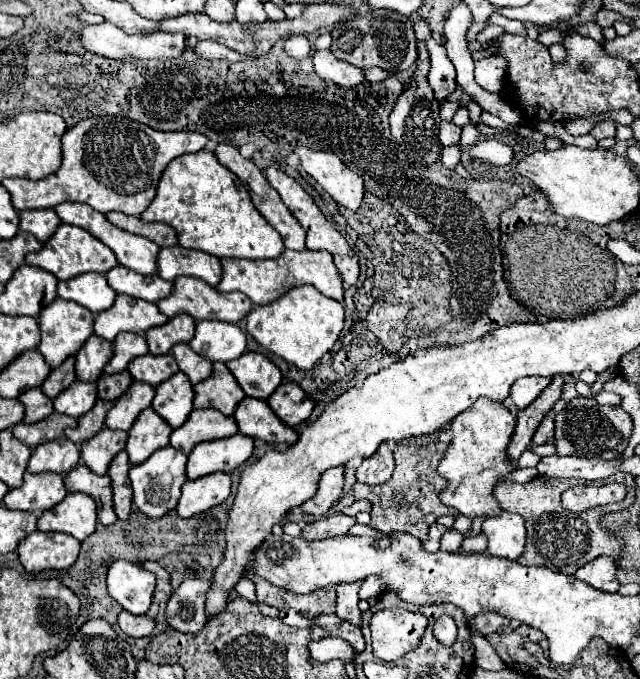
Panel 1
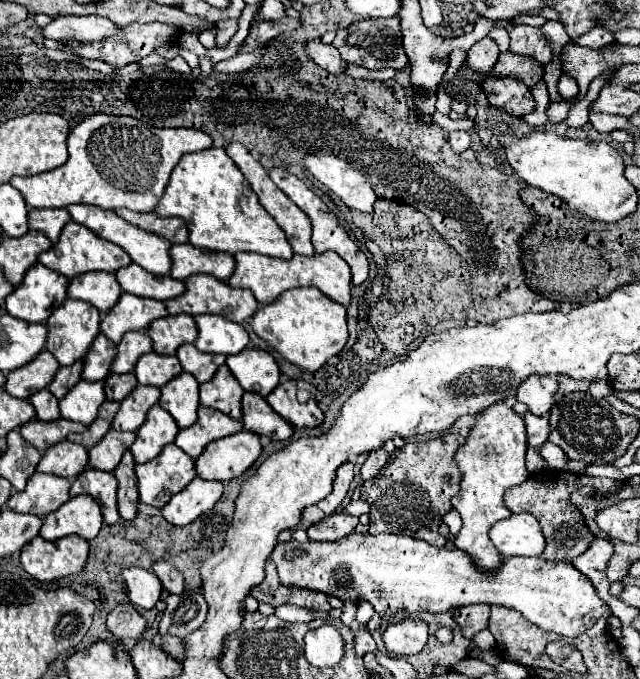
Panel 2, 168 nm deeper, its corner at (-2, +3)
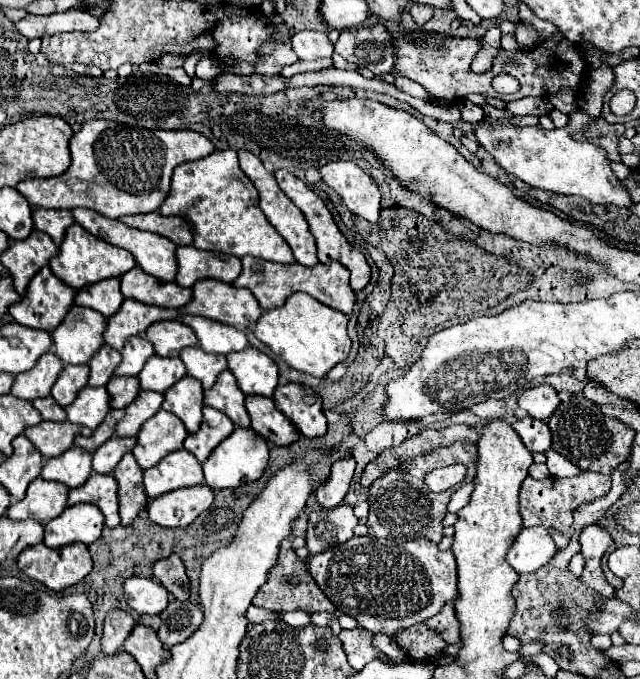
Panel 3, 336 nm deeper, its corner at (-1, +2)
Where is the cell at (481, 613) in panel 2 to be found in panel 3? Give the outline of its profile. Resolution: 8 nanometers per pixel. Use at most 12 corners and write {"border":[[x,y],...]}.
{"border":[[453,603],[425,625],[445,643],[459,643],[459,623]]}

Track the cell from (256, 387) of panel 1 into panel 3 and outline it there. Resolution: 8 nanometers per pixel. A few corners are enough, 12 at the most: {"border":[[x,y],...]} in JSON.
{"border":[[253,347],[227,363],[245,395],[273,395],[279,369]]}

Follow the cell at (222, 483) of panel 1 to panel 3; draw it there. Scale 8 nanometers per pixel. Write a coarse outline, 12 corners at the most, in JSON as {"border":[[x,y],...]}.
{"border":[[207,485],[171,491],[149,501],[149,519],[187,527],[211,505]]}

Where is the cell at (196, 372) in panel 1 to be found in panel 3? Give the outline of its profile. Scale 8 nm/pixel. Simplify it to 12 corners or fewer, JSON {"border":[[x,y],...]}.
{"border":[[185,347],[181,361],[187,375],[203,389],[213,387],[227,369],[225,355]]}

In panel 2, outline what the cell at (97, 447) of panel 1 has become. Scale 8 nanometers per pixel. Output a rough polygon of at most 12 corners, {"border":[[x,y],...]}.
{"border":[[110,430],[88,448],[88,464],[114,472],[134,432]]}

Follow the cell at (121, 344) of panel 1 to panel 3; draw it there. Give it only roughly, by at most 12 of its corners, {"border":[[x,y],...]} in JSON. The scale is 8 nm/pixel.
{"border":[[137,335],[125,343],[115,375],[139,375],[153,345]]}

